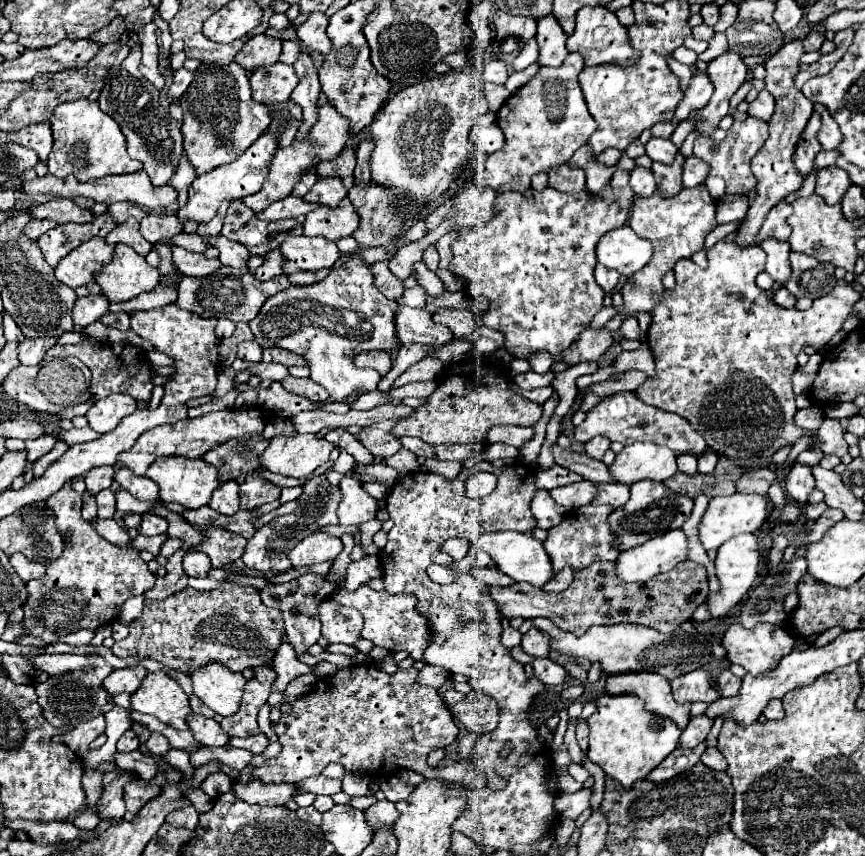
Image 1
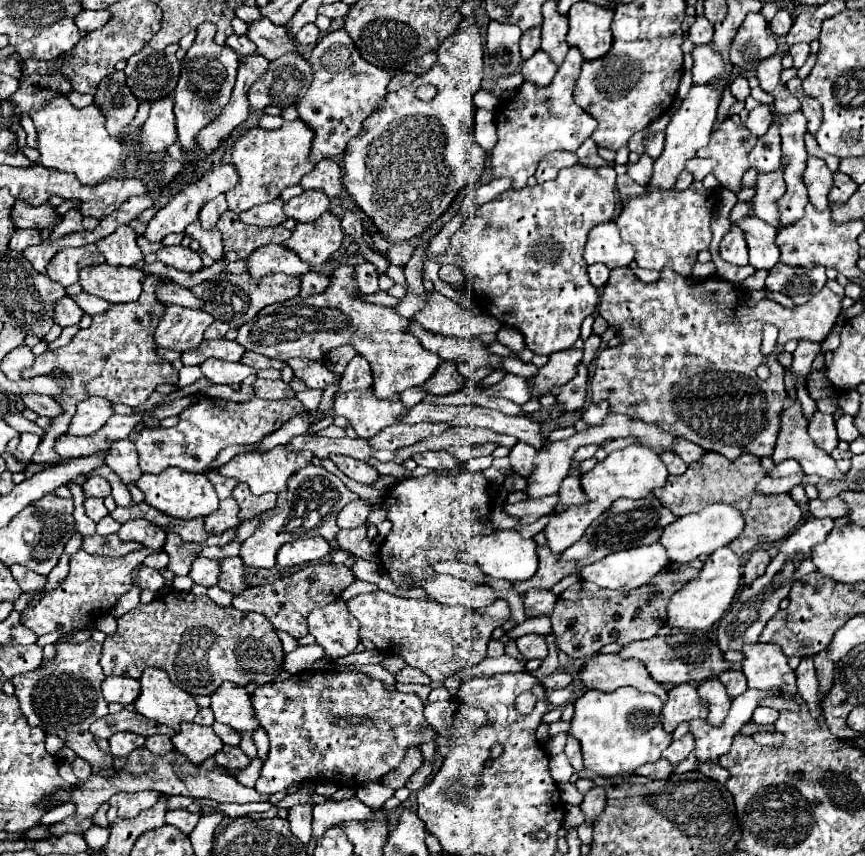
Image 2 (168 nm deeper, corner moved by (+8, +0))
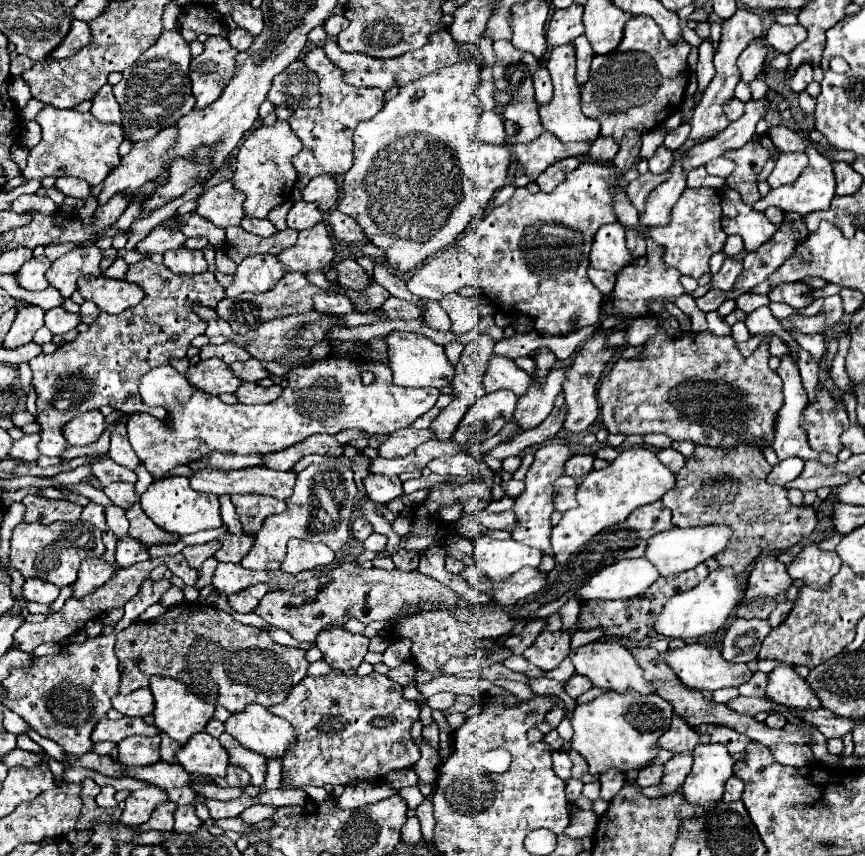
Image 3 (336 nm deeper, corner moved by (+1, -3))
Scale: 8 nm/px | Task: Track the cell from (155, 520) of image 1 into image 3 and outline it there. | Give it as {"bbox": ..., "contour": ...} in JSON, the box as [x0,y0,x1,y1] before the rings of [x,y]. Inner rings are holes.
{"bbox":[115,536,149,568],"contour":[[[125,536],[117,542],[115,560],[121,568],[131,566],[131,564],[141,562],[141,560],[147,560],[147,558],[149,558],[149,550],[143,544],[139,544],[139,540],[131,540],[129,536]]]}

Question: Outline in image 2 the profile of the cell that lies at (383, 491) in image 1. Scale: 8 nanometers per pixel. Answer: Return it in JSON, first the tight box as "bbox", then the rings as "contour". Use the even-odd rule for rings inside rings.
{"bbox":[240,465,358,569],"contour":[[[308,465],[300,471],[296,471],[286,485],[286,491],[278,495],[278,507],[262,513],[260,523],[242,545],[240,545],[240,559],[248,567],[258,567],[258,569],[272,569],[276,565],[276,551],[280,545],[288,541],[296,541],[300,537],[324,537],[330,545],[336,545],[336,533],[340,531],[336,525],[338,513],[354,501],[358,495],[348,491],[346,485],[332,473],[328,473],[322,467]]]}

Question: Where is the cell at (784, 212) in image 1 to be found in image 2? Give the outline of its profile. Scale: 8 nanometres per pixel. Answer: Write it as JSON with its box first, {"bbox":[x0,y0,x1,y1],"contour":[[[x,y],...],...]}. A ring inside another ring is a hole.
{"bbox":[752,157,788,227],"contour":[[[782,157],[782,167],[772,173],[760,173],[756,181],[756,197],[752,199],[754,203],[754,215],[760,217],[762,221],[778,227],[778,205],[776,201],[786,193],[786,183],[784,183],[784,165],[788,163],[786,157]]]}

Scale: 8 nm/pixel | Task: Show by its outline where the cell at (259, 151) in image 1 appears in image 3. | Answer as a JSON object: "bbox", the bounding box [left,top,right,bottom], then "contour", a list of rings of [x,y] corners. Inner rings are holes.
{"bbox":[137,224,187,252],"contour":[[[159,224],[155,226],[139,244],[137,250],[141,252],[165,252],[165,250],[177,250],[183,246],[183,242],[187,240],[187,236],[183,236],[183,232],[177,226],[165,226]]]}

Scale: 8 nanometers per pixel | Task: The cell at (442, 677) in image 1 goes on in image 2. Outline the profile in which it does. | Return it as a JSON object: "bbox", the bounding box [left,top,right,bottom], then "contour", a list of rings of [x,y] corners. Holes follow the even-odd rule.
{"bbox":[394,665,430,685],"contour":[[[404,665],[394,677],[396,677],[398,683],[422,683],[422,685],[430,683],[428,675],[424,675],[420,669],[414,669],[414,667],[408,667],[408,665]]]}

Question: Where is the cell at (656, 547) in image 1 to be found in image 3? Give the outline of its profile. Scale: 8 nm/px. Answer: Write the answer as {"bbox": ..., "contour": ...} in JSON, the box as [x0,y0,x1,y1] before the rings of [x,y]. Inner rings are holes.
{"bbox":[577,556,659,600],"contour":[[[645,556],[625,558],[597,572],[583,588],[579,588],[577,598],[579,600],[633,598],[643,594],[657,578],[659,570]]]}

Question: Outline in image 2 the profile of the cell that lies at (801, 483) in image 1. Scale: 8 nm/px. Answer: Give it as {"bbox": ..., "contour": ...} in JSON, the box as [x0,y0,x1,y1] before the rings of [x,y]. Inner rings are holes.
{"bbox":[768,459,802,477],"contour":[[[786,459],[786,461],[782,461],[782,463],[778,463],[778,465],[774,465],[774,469],[768,473],[770,477],[788,477],[788,475],[796,475],[796,473],[800,473],[802,469],[800,469],[800,465],[796,465],[796,461],[792,461],[792,459]]]}

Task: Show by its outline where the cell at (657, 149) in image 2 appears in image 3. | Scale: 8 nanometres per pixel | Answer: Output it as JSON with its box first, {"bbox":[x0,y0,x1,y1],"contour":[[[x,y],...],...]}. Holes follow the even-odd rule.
{"bbox":[663,124,689,152],"contour":[[[681,124],[679,128],[675,128],[675,130],[671,130],[667,136],[665,136],[665,140],[663,140],[663,144],[671,150],[671,152],[675,152],[677,148],[681,148],[683,146],[683,142],[687,140],[687,136],[689,136],[689,124]]]}

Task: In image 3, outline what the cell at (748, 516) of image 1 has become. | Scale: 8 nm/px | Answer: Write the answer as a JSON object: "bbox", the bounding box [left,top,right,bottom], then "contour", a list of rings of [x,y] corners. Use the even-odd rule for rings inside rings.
{"bbox":[645,524,733,576],"contour":[[[707,524],[699,528],[673,528],[667,532],[659,532],[659,536],[653,536],[649,540],[645,558],[649,558],[657,566],[661,576],[679,574],[685,570],[693,570],[697,564],[705,562],[707,558],[723,552],[731,536],[733,536],[733,528],[729,524]]]}

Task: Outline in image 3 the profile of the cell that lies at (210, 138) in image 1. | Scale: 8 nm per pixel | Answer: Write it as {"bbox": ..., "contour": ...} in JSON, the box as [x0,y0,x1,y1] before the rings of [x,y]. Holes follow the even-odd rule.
{"bbox":[191,36,235,110],"contour":[[[209,36],[201,56],[191,58],[191,84],[195,96],[195,108],[203,110],[213,104],[223,88],[229,84],[235,72],[235,48],[229,46],[229,40],[221,36]]]}

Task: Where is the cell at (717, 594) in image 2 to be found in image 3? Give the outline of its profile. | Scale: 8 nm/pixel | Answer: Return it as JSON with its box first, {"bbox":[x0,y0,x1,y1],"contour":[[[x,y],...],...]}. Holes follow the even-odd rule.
{"bbox":[653,566,743,638],"contour":[[[719,566],[717,570],[709,572],[709,576],[687,592],[679,592],[665,602],[661,616],[655,620],[653,628],[667,638],[701,638],[707,634],[715,634],[727,618],[733,614],[735,606],[743,598],[743,590],[739,588],[739,576],[731,570],[731,566]]]}

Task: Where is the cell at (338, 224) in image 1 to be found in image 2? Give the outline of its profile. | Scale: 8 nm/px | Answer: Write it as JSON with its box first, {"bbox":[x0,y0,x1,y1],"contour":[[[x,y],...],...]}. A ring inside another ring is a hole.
{"bbox":[284,211,344,267],"contour":[[[326,211],[312,223],[296,223],[290,239],[284,241],[284,247],[308,265],[316,267],[342,245],[342,239],[344,231],[340,227],[340,219]]]}

